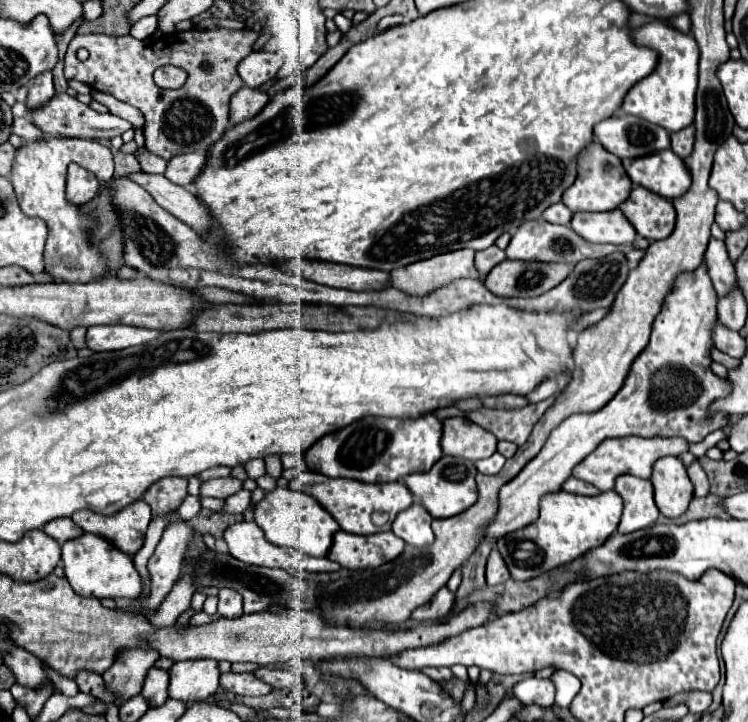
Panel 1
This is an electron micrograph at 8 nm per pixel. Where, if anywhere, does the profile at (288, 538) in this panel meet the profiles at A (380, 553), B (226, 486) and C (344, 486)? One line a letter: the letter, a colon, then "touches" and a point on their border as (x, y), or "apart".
A: touches (332, 542)
B: apart
C: touches (319, 503)

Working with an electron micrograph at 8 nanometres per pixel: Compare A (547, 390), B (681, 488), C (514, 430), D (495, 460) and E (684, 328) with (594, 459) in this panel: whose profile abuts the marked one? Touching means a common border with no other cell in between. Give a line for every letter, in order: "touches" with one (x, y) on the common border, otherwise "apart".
A: apart
B: touches (659, 458)
C: apart
D: apart
E: touches (627, 436)

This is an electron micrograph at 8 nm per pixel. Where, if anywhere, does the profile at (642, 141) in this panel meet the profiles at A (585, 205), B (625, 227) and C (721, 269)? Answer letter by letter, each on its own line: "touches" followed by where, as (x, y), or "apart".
A: touches (607, 149)
B: apart
C: apart

